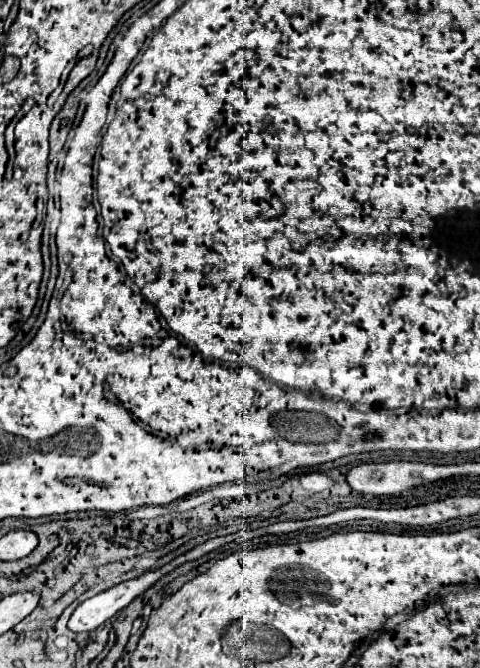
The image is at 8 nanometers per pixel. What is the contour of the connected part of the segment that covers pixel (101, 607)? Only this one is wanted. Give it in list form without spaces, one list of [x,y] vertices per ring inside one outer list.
[[[240,531],[207,540],[204,542],[204,545],[198,545],[196,549],[192,549],[192,551],[188,551],[188,553],[176,557],[174,561],[170,561],[168,565],[164,565],[164,567],[160,567],[160,569],[156,569],[156,571],[148,571],[148,573],[144,573],[144,575],[140,575],[140,577],[136,577],[136,579],[124,581],[124,583],[120,583],[120,585],[114,585],[114,587],[110,587],[110,589],[106,589],[106,591],[102,591],[102,593],[90,597],[90,599],[86,599],[86,601],[82,601],[82,603],[74,609],[74,613],[72,613],[70,621],[68,621],[68,629],[74,631],[74,633],[82,633],[82,631],[92,631],[92,629],[96,629],[98,625],[102,625],[102,623],[106,623],[110,617],[114,617],[118,611],[122,611],[124,607],[128,607],[136,597],[140,597],[148,587],[152,587],[156,581],[160,581],[166,573],[170,573],[170,571],[176,569],[178,565],[182,565],[182,563],[186,563],[186,561],[194,561],[194,559],[202,557],[204,553],[209,553],[226,543],[233,542],[238,537],[240,538]]]

